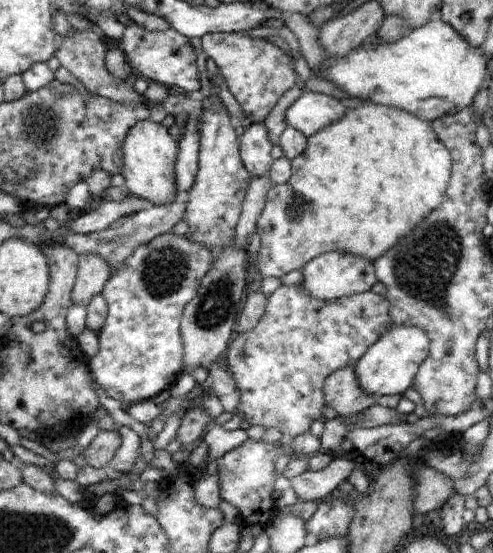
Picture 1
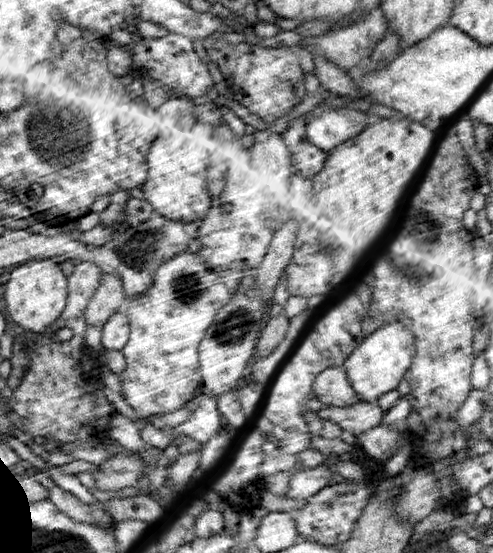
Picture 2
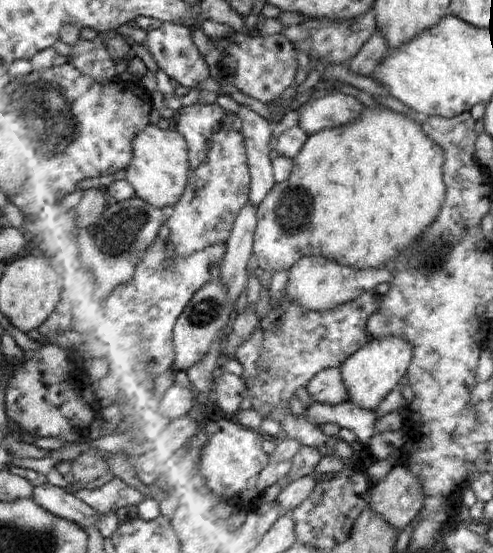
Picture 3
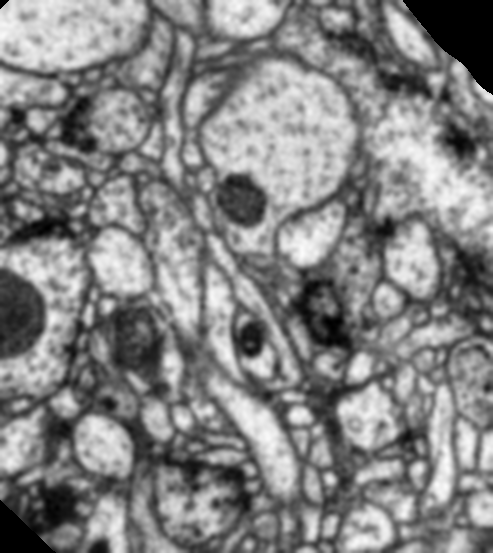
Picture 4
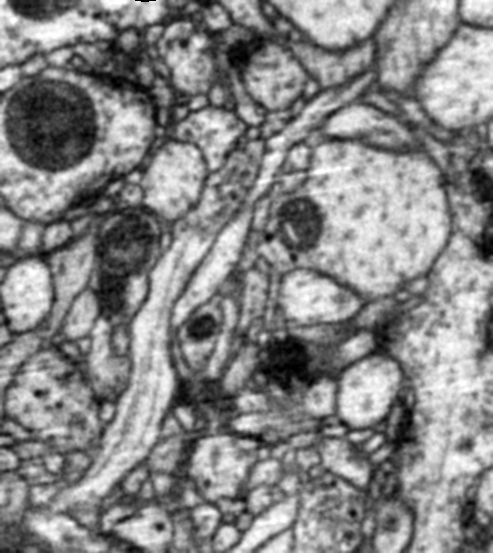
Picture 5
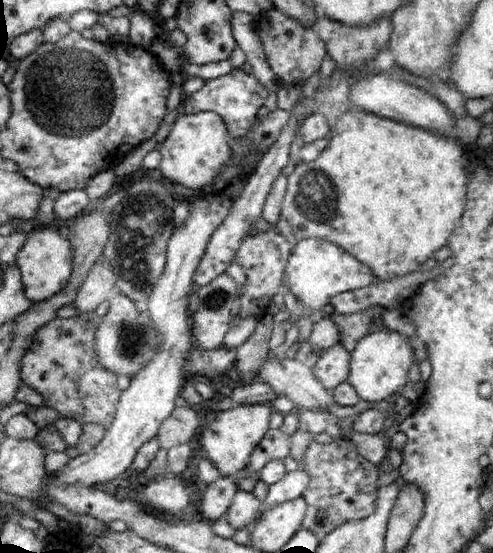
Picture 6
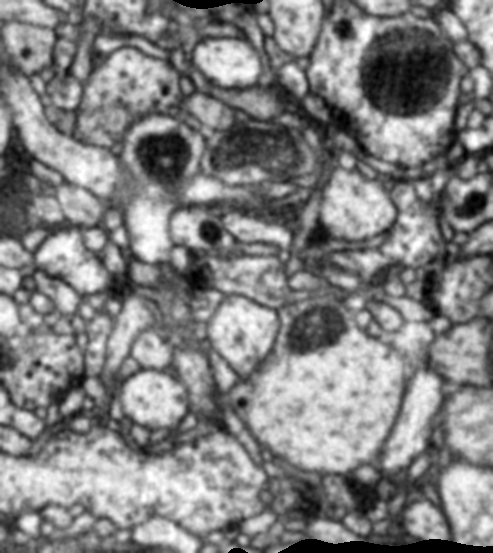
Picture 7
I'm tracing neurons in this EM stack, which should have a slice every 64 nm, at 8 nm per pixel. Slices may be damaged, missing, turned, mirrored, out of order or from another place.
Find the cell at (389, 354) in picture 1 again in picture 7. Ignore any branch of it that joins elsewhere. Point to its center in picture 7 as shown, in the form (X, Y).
(151, 398)

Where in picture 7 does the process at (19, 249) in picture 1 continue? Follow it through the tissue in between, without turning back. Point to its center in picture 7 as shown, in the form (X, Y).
(231, 65)

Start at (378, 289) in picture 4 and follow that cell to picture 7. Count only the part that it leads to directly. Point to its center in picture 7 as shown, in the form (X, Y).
(153, 353)

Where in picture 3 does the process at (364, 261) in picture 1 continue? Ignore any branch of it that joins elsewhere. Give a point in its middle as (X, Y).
(318, 284)

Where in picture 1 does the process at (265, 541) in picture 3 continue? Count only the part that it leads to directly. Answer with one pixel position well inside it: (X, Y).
(288, 533)

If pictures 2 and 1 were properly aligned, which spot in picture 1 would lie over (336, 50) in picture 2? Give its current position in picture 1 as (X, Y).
(331, 44)

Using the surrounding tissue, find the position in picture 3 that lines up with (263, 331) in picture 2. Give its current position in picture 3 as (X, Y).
(237, 310)

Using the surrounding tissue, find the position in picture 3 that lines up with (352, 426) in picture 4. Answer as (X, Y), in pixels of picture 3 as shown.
(206, 450)

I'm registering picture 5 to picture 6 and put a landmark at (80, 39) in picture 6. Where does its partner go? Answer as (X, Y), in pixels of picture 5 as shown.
(63, 72)

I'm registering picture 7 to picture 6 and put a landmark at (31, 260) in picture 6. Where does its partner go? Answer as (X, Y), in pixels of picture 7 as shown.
(235, 46)

